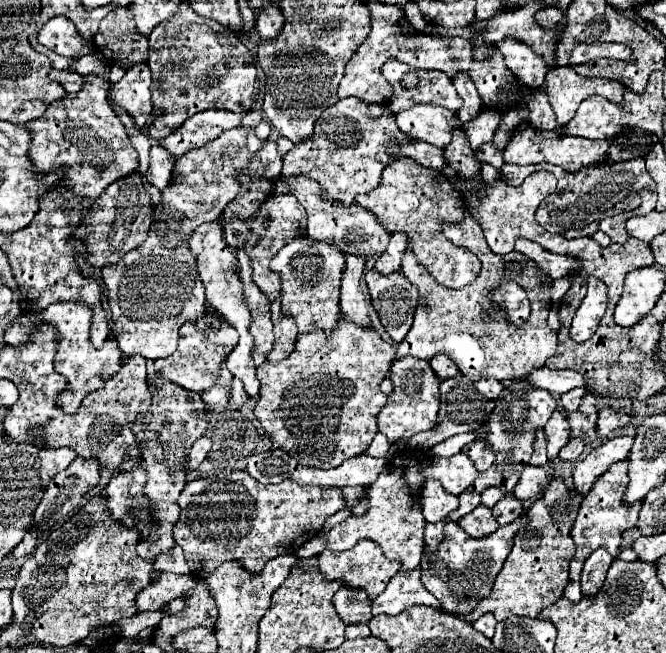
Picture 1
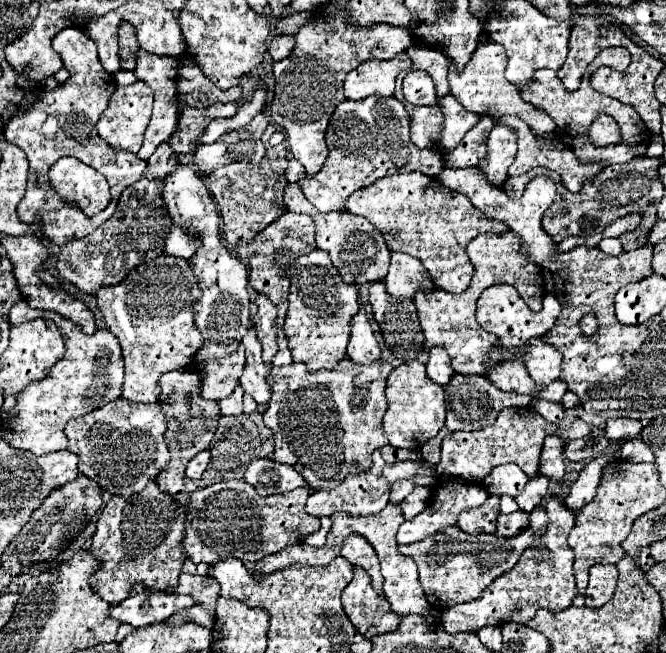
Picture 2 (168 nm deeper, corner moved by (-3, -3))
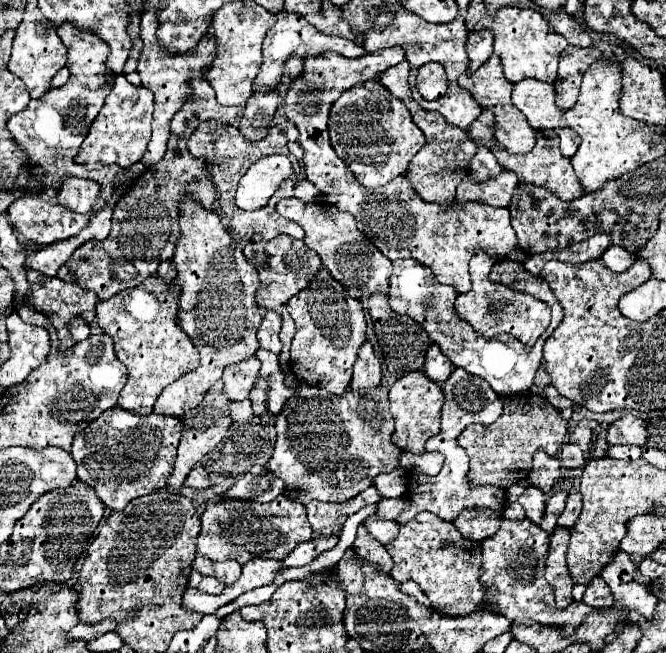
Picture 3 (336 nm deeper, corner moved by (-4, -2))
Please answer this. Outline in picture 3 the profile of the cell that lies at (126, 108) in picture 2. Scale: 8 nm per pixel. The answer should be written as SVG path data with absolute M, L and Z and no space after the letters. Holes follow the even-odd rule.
M117 75L111 93L105 99L105 105L97 119L93 121L89 135L79 147L75 161L85 165L89 171L101 169L105 165L129 167L137 163L151 139L151 115L153 115L153 93L145 87L131 85L123 75Z

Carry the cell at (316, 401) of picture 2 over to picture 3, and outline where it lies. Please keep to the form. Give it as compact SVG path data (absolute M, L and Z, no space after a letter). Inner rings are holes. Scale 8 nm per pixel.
M289 373L285 379L287 383L297 383L297 395L289 399L289 403L285 403L281 415L275 421L277 443L273 457L267 463L267 469L285 481L285 497L297 499L303 505L307 505L313 499L343 503L365 491L369 485L373 485L373 479L379 473L387 473L399 467L401 449L391 443L395 425L387 401L389 389L385 385L373 391L353 391L349 387L345 395L337 397L329 395L321 387L309 387L307 383L297 381L293 373Z

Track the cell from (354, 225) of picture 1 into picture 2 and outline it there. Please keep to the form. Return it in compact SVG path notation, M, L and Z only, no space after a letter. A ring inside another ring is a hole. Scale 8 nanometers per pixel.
M290 182L284 190L284 204L290 212L302 212L308 214L316 224L316 246L320 250L326 250L332 258L332 264L338 268L340 276L348 284L364 284L364 282L378 282L384 280L390 264L390 250L384 242L382 232L376 232L376 228L364 218L350 212L316 212L314 206L306 200L306 196L300 192L300 186L296 182Z

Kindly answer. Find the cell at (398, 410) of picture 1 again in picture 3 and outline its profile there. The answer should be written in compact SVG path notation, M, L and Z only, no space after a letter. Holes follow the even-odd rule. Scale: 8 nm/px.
M413 371L403 377L399 377L391 389L389 389L389 403L391 413L395 419L395 433L393 443L401 451L409 451L415 455L425 453L425 443L433 435L439 433L439 421L441 421L441 405L443 405L443 393L441 389L425 377L423 371Z

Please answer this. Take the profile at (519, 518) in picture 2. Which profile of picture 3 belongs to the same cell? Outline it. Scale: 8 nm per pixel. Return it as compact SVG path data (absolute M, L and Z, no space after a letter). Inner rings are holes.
M501 521L501 529L489 539L481 541L481 585L485 589L485 611L505 615L515 625L549 625L559 627L561 637L571 637L575 629L595 607L583 602L574 602L565 609L555 607L555 595L545 581L545 561L549 549L549 535L535 523L523 521Z

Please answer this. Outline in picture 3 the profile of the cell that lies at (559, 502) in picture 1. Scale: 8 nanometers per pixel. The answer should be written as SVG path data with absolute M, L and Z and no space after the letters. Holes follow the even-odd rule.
M557 527L555 533L551 535L545 577L547 577L547 583L553 587L557 607L561 609L573 603L573 597L571 597L573 579L567 569L567 547L569 547L569 531L563 527Z

